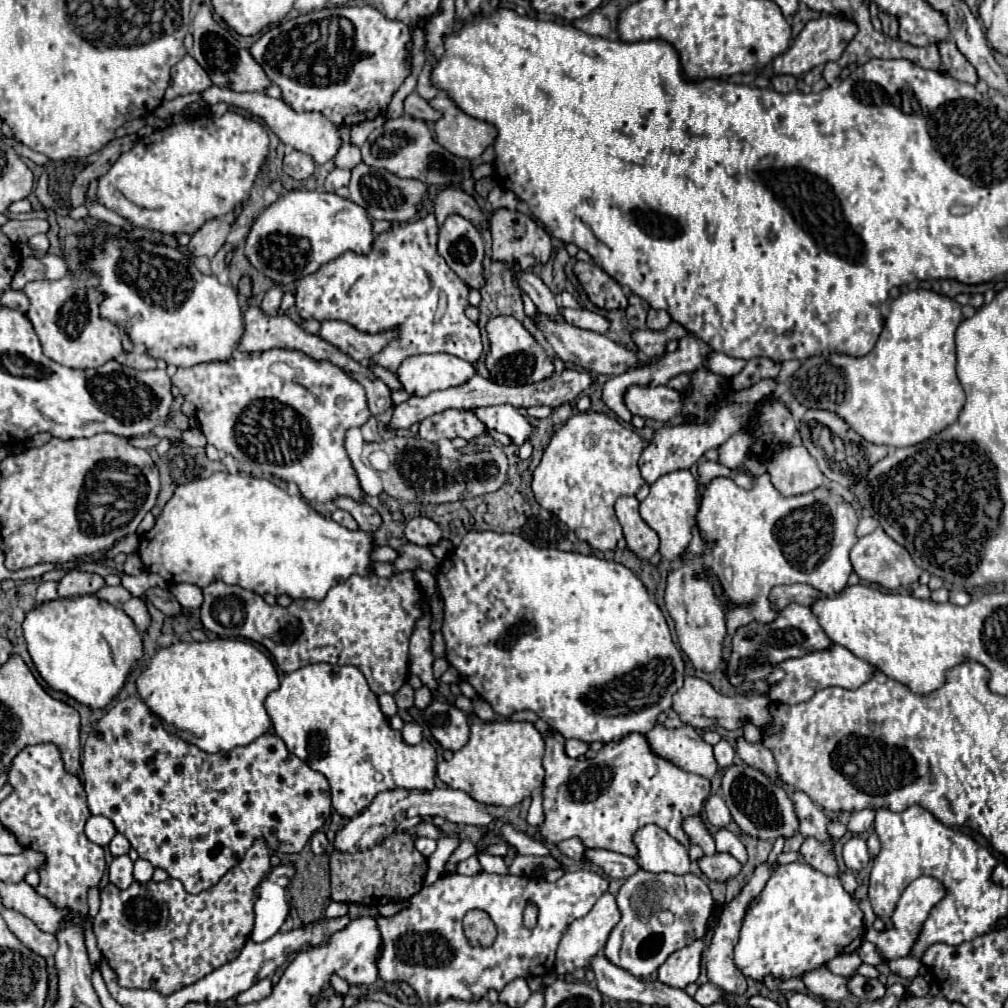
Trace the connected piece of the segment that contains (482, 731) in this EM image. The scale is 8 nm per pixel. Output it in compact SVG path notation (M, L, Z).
M486 722L472 724L468 744L450 760L438 764L438 778L458 790L466 790L478 802L512 808L544 784L544 738L532 722Z

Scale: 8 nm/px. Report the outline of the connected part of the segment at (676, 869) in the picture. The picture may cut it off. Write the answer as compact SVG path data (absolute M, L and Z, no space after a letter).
M646 824L646 826L638 828L634 834L634 844L638 848L636 862L640 868L654 872L654 874L690 872L692 862L688 856L688 846L680 844L660 826Z

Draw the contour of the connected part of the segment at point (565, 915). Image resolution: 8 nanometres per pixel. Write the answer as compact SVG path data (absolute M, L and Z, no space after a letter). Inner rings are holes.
M576 870L566 872L560 880L548 882L542 876L500 876L500 874L488 874L478 872L474 876L462 876L462 874L442 874L438 882L424 886L418 894L410 898L410 904L406 910L400 910L392 918L380 918L380 930L382 930L382 958L378 960L378 972L382 980L408 982L414 992L418 994L420 1002L430 1006L434 1002L446 1002L448 998L454 1000L480 1000L488 994L488 990L502 990L508 982L516 978L528 978L528 976L544 976L552 972L556 948L564 934L564 930L576 920L586 916L596 900L608 892L608 880L596 872L590 870ZM528 904L534 904L538 908L538 922L534 928L524 926L524 910ZM468 910L484 910L492 922L496 924L498 936L492 946L472 946L468 938L464 936L462 918Z

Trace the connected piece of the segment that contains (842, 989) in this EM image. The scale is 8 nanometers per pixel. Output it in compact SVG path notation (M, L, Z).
M826 966L802 976L808 990L814 996L826 998L826 1000L842 1000L848 994L848 980L850 978L852 976L836 976Z

